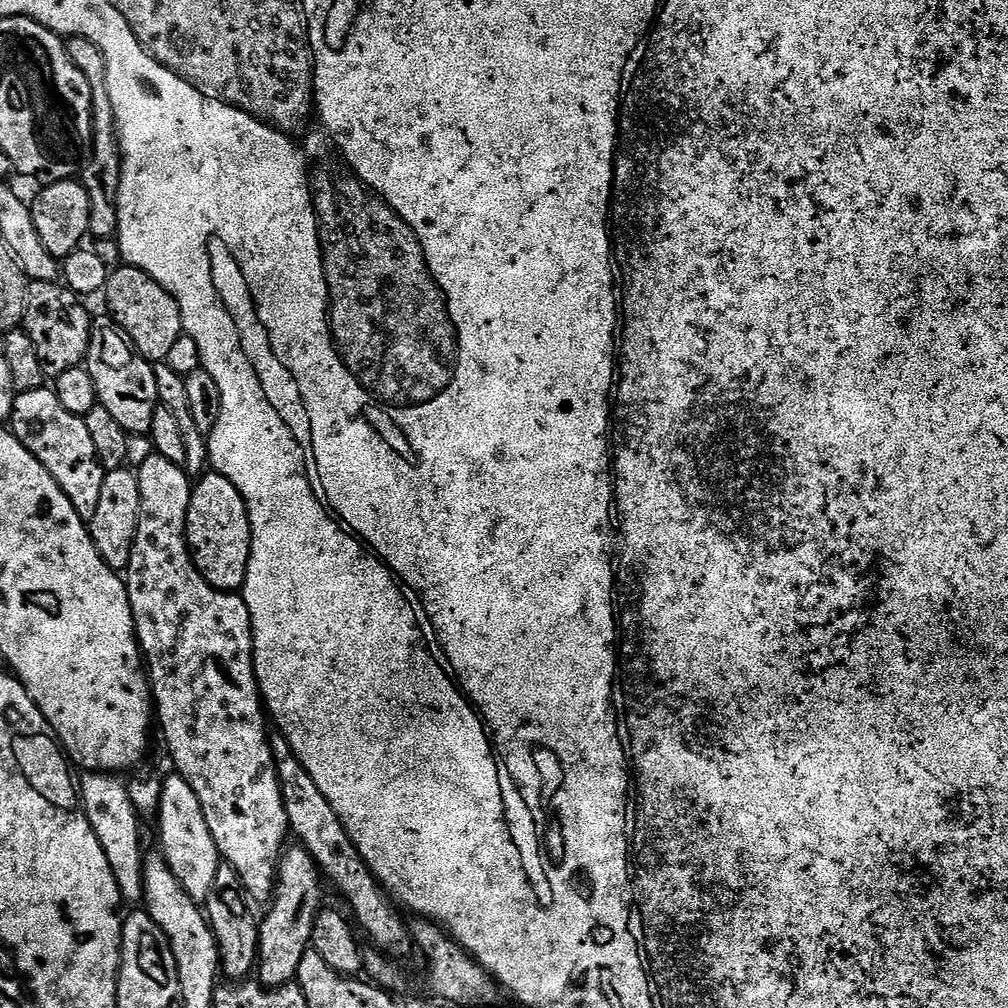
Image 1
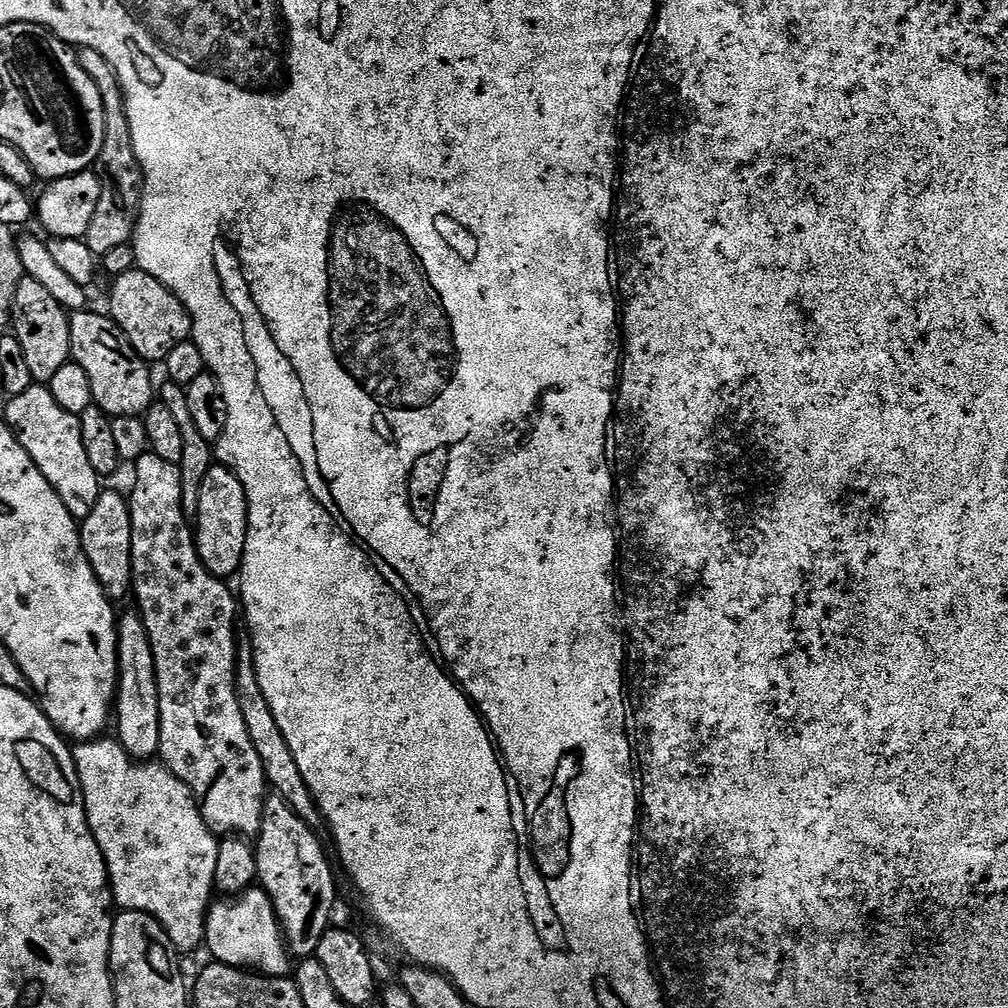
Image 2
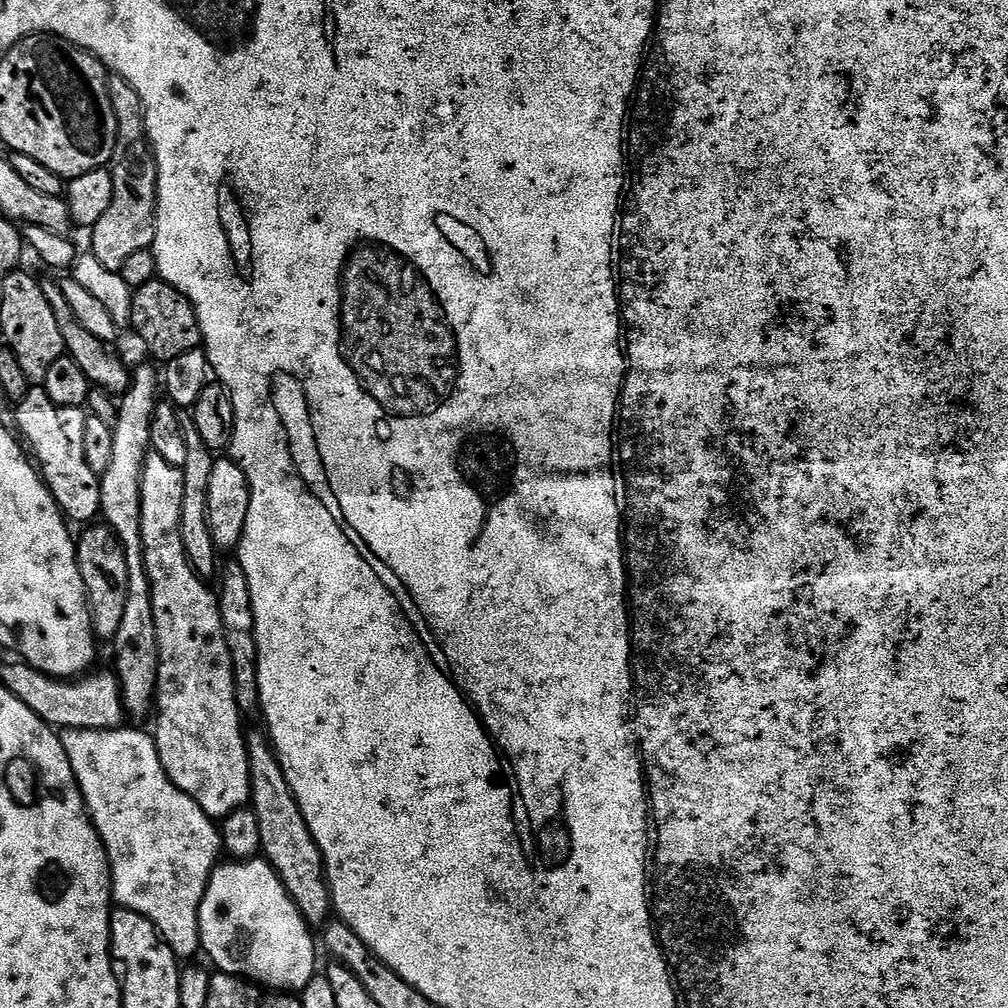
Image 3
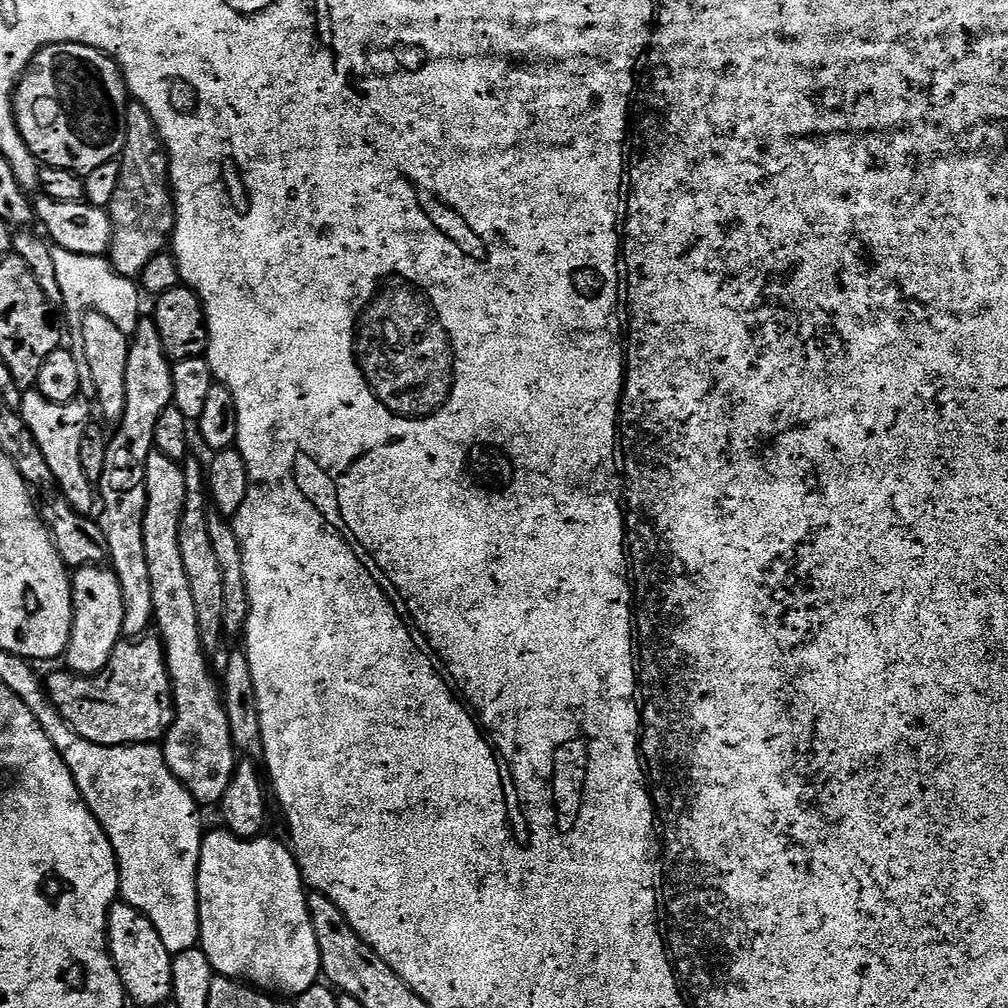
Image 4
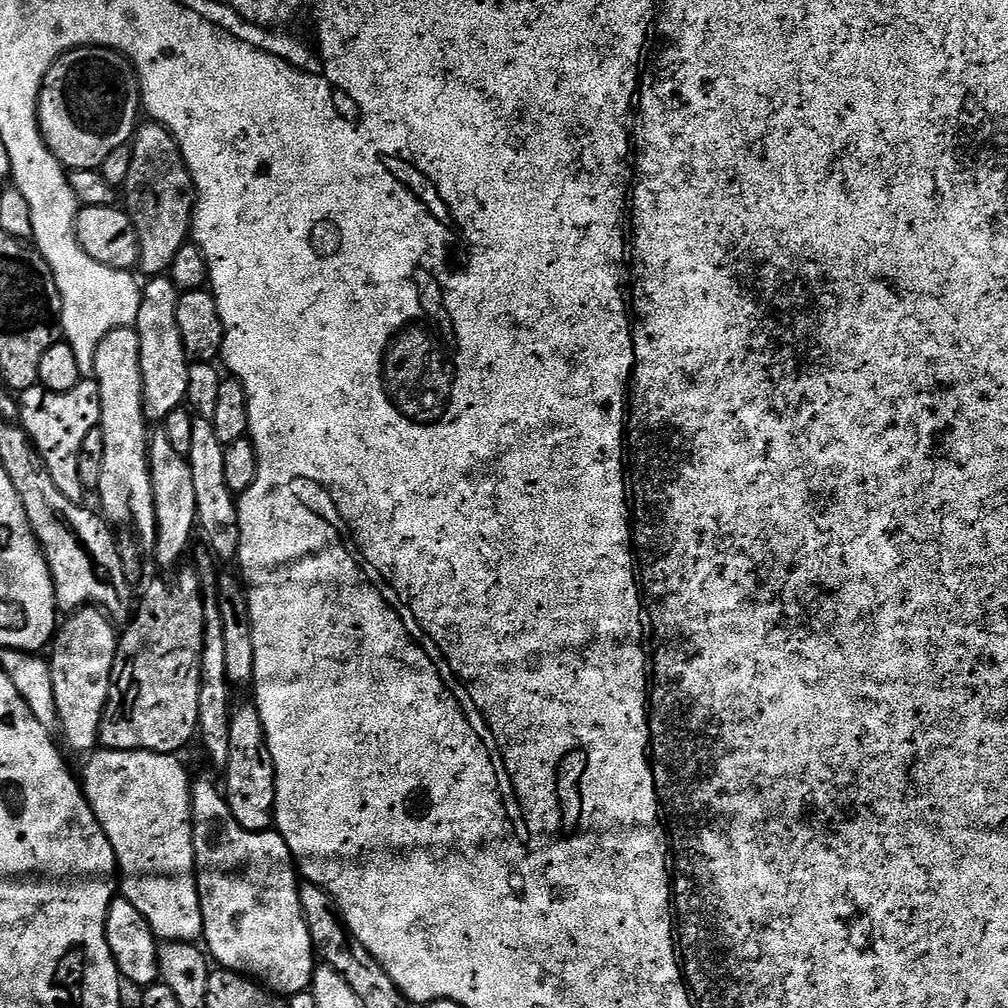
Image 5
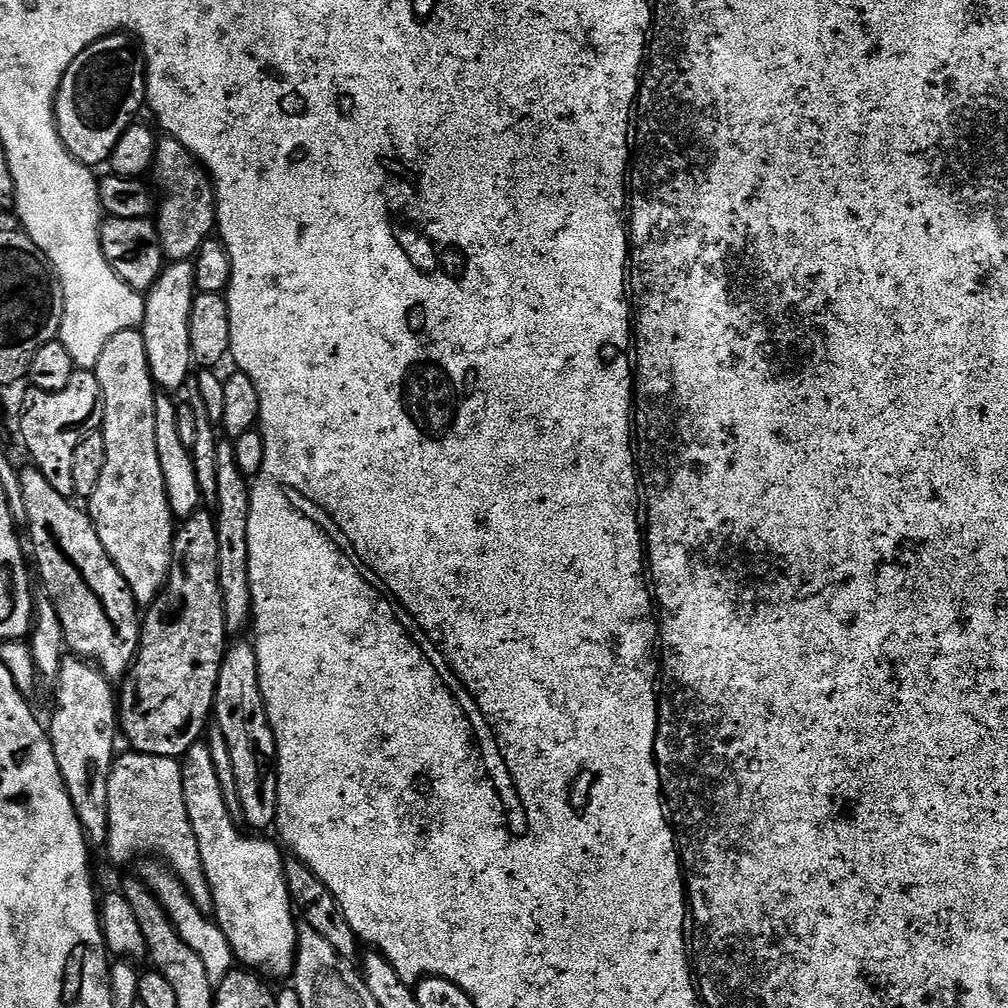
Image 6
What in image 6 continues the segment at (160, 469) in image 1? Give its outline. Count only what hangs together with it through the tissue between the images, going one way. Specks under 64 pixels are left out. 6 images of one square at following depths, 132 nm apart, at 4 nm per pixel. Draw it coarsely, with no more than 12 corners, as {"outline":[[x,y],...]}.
{"outline":[[155,398],[154,438],[173,517],[202,508],[193,411]]}

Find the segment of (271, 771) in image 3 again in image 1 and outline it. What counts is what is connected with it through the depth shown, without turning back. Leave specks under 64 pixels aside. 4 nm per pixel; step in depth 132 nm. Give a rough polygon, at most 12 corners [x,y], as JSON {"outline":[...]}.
{"outline":[[285,847],[258,934],[258,980],[293,983],[325,907],[320,867]]}

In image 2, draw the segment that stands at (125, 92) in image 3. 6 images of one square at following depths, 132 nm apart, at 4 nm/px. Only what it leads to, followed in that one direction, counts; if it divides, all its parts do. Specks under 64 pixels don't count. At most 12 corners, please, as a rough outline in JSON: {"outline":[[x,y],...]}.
{"outline":[[81,48],[106,114],[94,171],[102,194],[86,237],[97,258],[135,237],[144,174],[124,90],[98,50]]}

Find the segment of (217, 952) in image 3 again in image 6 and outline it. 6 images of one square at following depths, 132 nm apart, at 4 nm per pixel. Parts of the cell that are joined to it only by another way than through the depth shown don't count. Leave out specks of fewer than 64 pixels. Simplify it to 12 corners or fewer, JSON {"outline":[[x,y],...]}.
{"outline":[[207,743],[183,757],[186,810],[233,957],[296,971],[286,856],[243,836]]}

